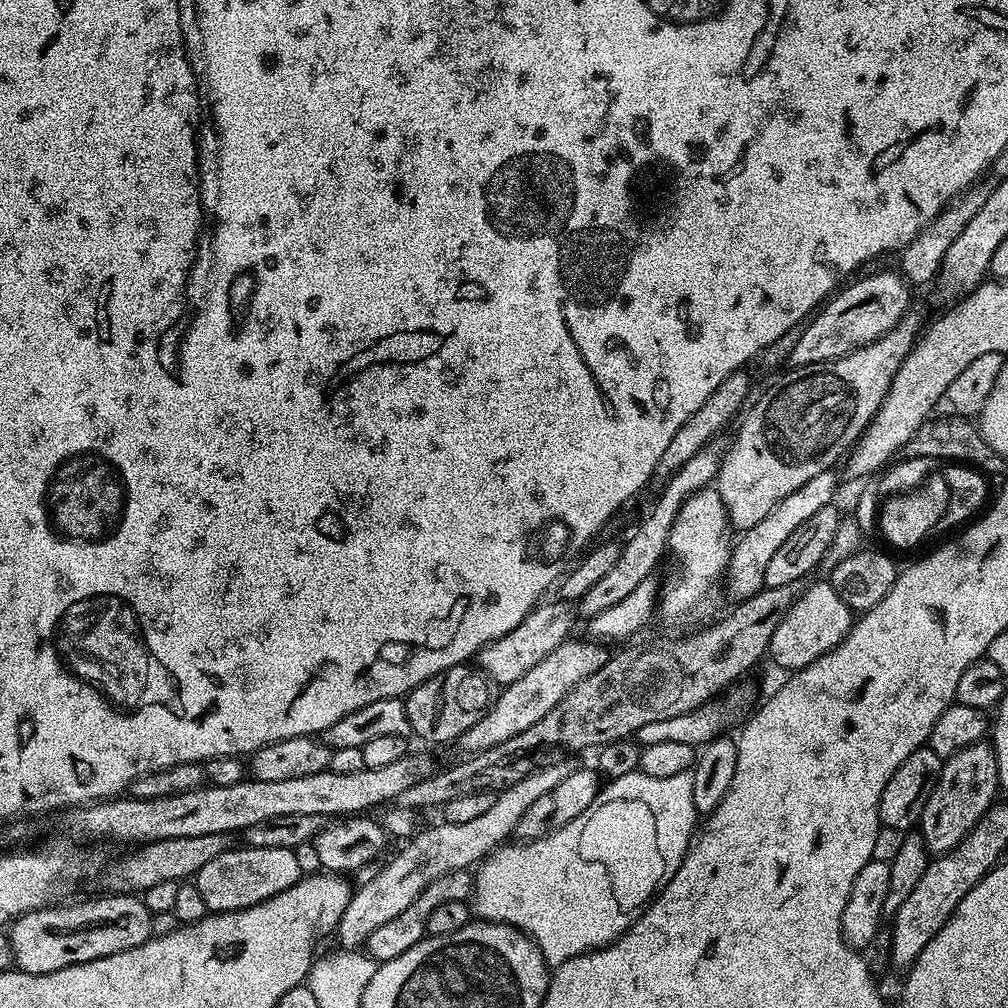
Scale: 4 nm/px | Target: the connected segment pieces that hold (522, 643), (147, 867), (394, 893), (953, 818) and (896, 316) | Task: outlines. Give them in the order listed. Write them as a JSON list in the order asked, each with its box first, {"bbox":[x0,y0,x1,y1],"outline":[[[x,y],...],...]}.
[{"bbox":[478,598,573,686],"outline":[[[556,598],[553,604],[544,603],[537,603],[536,607],[530,610],[530,614],[526,614],[526,618],[522,618],[522,622],[518,622],[518,626],[510,630],[510,634],[502,634],[502,638],[480,649],[478,667],[497,685],[503,686],[510,682],[518,682],[518,678],[522,678],[526,670],[538,666],[538,662],[542,662],[542,658],[546,658],[546,654],[550,654],[554,646],[558,646],[563,640],[573,635],[573,605],[560,598]]]},{"bbox":[104,833,238,894],"outline":[[[233,833],[198,834],[197,836],[183,836],[182,838],[166,838],[155,840],[152,844],[144,844],[126,856],[120,857],[112,865],[108,864],[104,870],[104,884],[112,894],[143,894],[158,882],[175,880],[184,882],[184,879],[195,877],[206,862],[214,862],[224,852],[231,852],[237,847],[238,840]]]},{"bbox":[334,759,578,950],"outline":[[[560,759],[545,763],[526,778],[522,778],[522,782],[514,782],[514,786],[510,786],[493,799],[490,810],[485,810],[471,822],[457,824],[437,822],[433,828],[423,827],[417,831],[403,845],[405,848],[381,872],[374,873],[361,888],[357,887],[353,891],[340,919],[340,925],[334,933],[335,939],[340,939],[339,947],[344,950],[356,950],[367,945],[370,934],[374,934],[378,926],[390,922],[390,918],[398,918],[398,914],[402,914],[402,910],[406,910],[406,906],[410,906],[410,902],[414,902],[414,898],[418,898],[418,894],[422,894],[422,890],[426,890],[430,882],[454,870],[471,869],[479,865],[484,857],[492,855],[515,833],[518,818],[522,818],[522,814],[530,810],[530,805],[540,795],[554,790],[554,786],[558,786],[558,782],[566,778],[566,774],[570,774],[578,767],[577,761],[572,761],[575,759]]]},{"bbox":[918,742,1001,854],"outline":[[[979,742],[958,749],[945,759],[941,766],[937,784],[921,812],[918,831],[924,837],[924,844],[932,854],[954,850],[966,834],[975,826],[993,804],[997,803],[996,792],[1001,791],[998,778],[998,762],[991,743]]]},{"bbox":[788,271,913,368],"outline":[[[899,271],[872,272],[869,276],[854,281],[853,284],[846,284],[800,328],[800,337],[798,342],[794,342],[794,350],[788,359],[788,364],[791,367],[801,368],[802,366],[821,364],[848,356],[854,350],[867,344],[873,344],[875,340],[882,338],[890,330],[894,330],[894,326],[898,326],[901,318],[908,315],[910,311],[908,303],[912,300],[913,289]]]}]

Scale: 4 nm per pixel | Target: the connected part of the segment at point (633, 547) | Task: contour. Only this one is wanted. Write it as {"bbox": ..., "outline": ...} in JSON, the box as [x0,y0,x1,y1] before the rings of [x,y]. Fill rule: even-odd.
{"bbox":[578,442,726,620],"outline":[[[720,442],[707,444],[705,448],[698,450],[698,454],[694,454],[694,458],[690,458],[690,462],[686,462],[686,466],[682,466],[673,476],[663,481],[661,488],[664,489],[661,490],[656,505],[649,510],[648,517],[633,530],[628,545],[625,543],[621,547],[616,565],[580,599],[578,604],[579,615],[581,612],[583,617],[589,620],[610,606],[615,606],[616,603],[621,602],[623,598],[632,593],[642,581],[653,575],[652,571],[659,566],[660,559],[666,556],[668,552],[670,526],[674,524],[674,518],[678,516],[682,502],[686,502],[686,498],[691,492],[707,488],[715,481],[725,451],[726,448],[723,443],[721,445]]]}

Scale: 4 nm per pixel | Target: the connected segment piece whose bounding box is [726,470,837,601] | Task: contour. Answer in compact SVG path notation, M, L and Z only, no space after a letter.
M832 470L814 474L814 478L810 478L810 482L806 482L806 486L798 486L798 490L794 490L794 494L786 494L786 498L782 498L782 502L778 502L778 506L774 506L774 510L770 510L770 514L766 514L766 518L762 518L762 522L757 522L754 526L745 528L739 533L740 541L737 539L732 545L732 556L728 560L726 573L727 591L729 588L736 595L737 601L742 601L747 596L753 596L764 587L766 566L770 562L770 558L774 558L778 546L782 546L782 542L786 542L786 538L790 538L790 534L794 534L794 530L798 530L798 526L802 526L802 522L807 522L813 514L818 514L818 510L822 510L822 506L831 504L837 499L835 497L836 474Z

